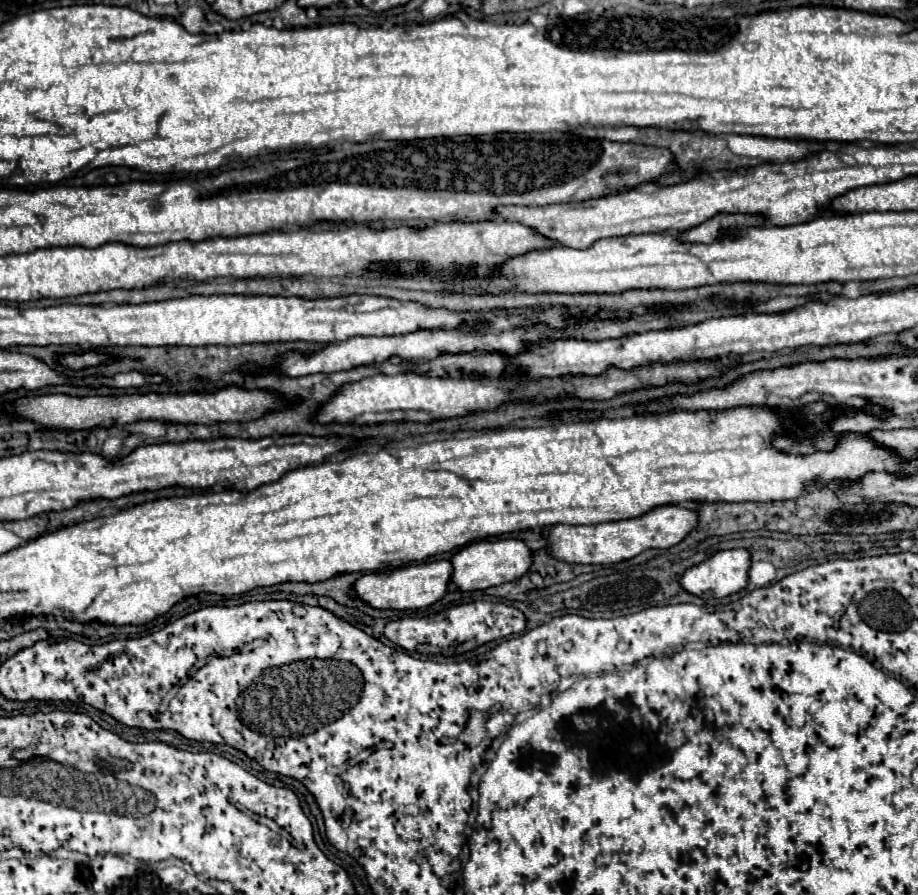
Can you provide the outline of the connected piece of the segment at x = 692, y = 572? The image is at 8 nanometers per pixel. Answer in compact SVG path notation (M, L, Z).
M746 550L716 552L708 560L688 568L680 584L692 596L704 596L708 592L708 598L724 598L746 588L748 566L750 554Z

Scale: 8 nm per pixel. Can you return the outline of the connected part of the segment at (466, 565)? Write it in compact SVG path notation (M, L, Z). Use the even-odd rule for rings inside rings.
M502 538L502 540L478 540L470 542L462 550L458 550L452 558L452 584L462 590L486 590L490 586L498 586L502 582L510 582L520 578L532 564L530 548L516 538Z

